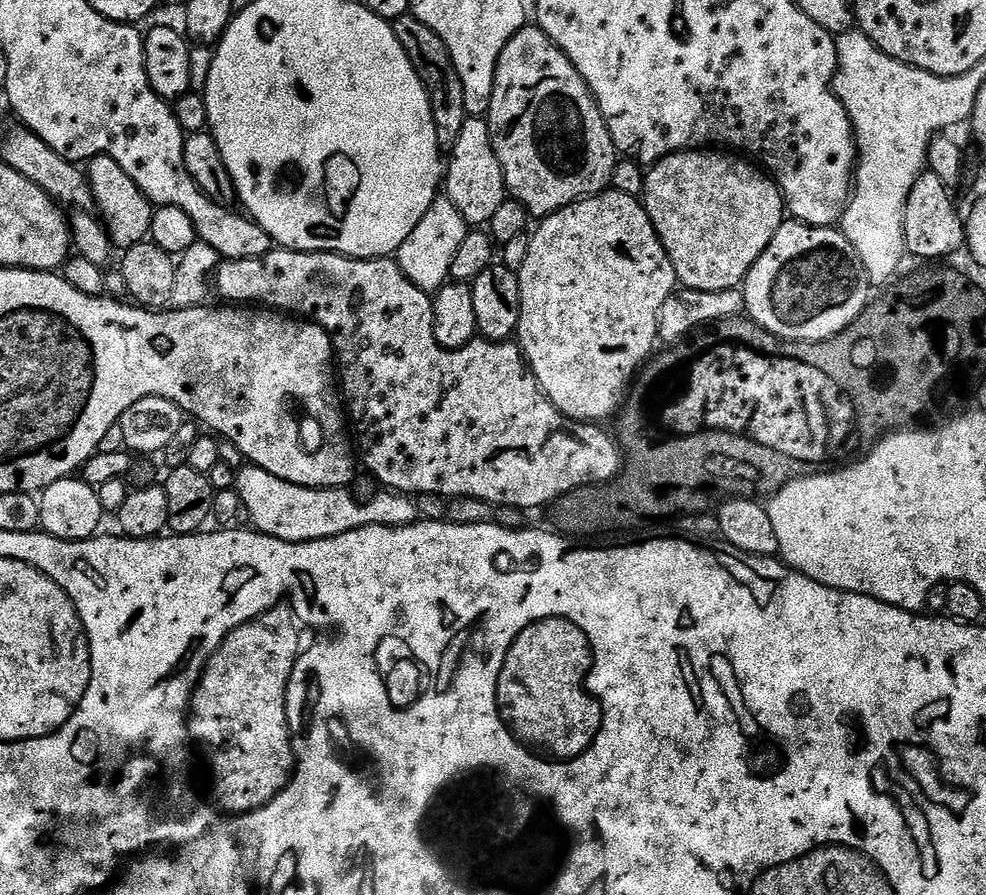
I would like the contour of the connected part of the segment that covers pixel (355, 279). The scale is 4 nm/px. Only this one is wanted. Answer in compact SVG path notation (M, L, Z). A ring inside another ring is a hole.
M273 250L267 252L265 256L254 260L224 260L219 265L214 273L214 288L220 291L221 301L235 302L240 306L267 306L272 310L279 310L284 314L291 314L296 318L303 318L313 324L321 324L328 332L328 337L332 340L332 351L335 359L338 361L338 380L342 385L342 396L346 401L347 411L350 413L350 424L354 429L355 439L358 441L358 452L362 457L362 464L372 471L372 476L376 480L381 480L385 489L394 491L396 493L415 494L417 492L420 496L465 496L468 500L485 500L488 504L505 504L508 508L540 508L543 504L551 505L553 502L566 495L568 492L574 491L576 488L582 488L585 485L605 485L609 481L616 480L622 472L622 453L618 447L617 441L612 440L603 432L603 427L597 426L592 422L577 422L569 420L567 416L563 416L559 410L548 400L548 395L540 389L540 384L536 380L536 376L532 373L531 368L528 367L523 352L519 347L512 342L501 342L498 340L486 340L477 338L472 340L466 346L461 348L444 348L438 342L438 338L434 338L434 306L432 305L433 297L429 293L422 291L418 286L414 286L414 282L410 282L410 278L406 278L406 274L401 270L400 265L396 263L395 259L385 258L382 260L355 260L349 256L343 256L337 252L293 252L291 250Z

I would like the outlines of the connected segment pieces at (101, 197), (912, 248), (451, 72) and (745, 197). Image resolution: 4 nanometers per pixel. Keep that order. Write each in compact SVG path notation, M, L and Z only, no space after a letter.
M96 156L87 161L86 171L96 199L95 209L104 227L108 229L108 237L113 245L117 249L125 250L136 243L147 241L152 231L154 205L146 198L146 194L142 194L134 178L130 178L130 174L126 174L126 170L122 170L122 166L118 166L112 156Z
M925 170L914 182L904 210L904 246L909 257L928 260L924 262L940 262L957 255L965 247L966 224L962 216L956 213L952 195L942 178L933 172Z
M406 15L391 21L398 42L402 42L402 50L410 58L422 86L428 91L432 117L436 127L438 146L442 150L450 150L458 142L458 134L462 134L462 126L469 120L466 101L462 94L462 82L458 78L458 70L454 70L454 62L450 58L450 50L446 50L446 42L426 26L417 16Z
M685 150L664 156L647 169L642 203L670 262L677 281L699 292L721 292L740 288L754 262L762 258L770 238L786 223L786 205L780 187L771 175L755 168L747 159L723 156L720 150Z

